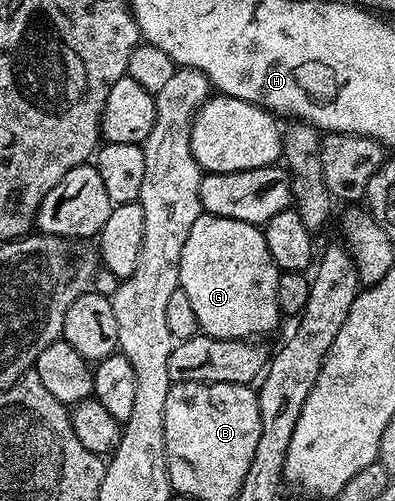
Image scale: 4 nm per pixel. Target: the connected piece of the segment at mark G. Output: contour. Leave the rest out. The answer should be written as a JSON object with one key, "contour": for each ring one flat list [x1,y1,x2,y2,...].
{"contour":[[202,212,187,234,187,243,183,243,183,255,179,255,179,287,187,291,195,319,199,319,200,332,215,339,243,341,271,332,281,317,281,277,282,270,271,259,271,251,267,251,264,232,239,219,223,219]]}

